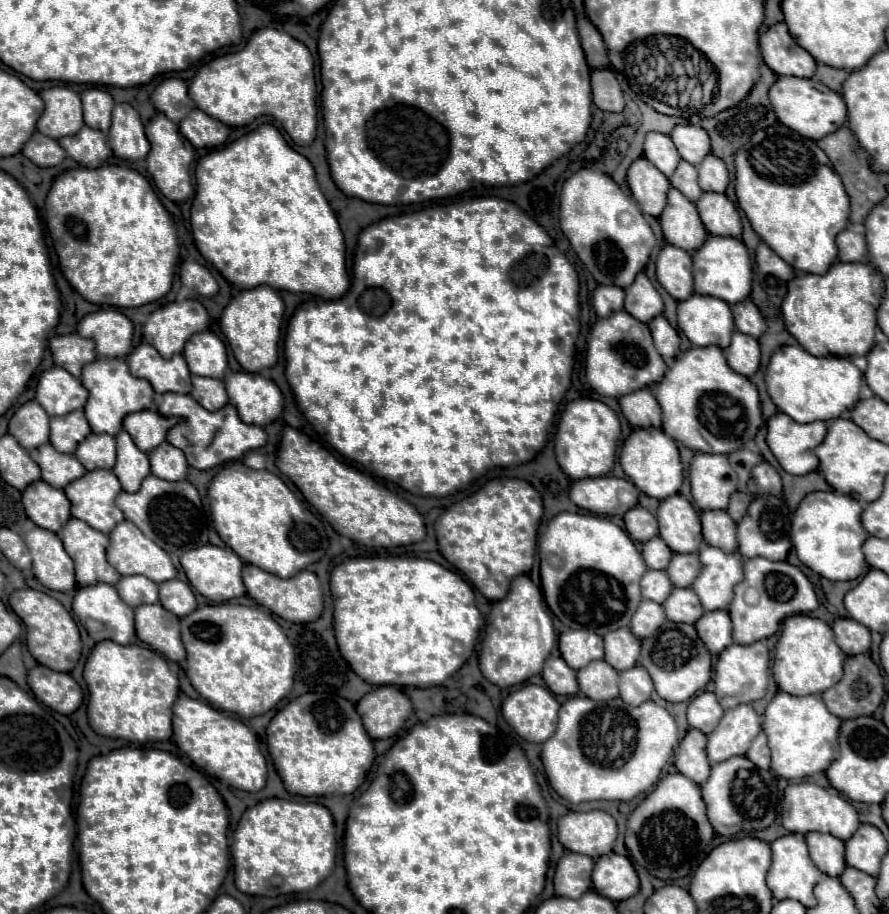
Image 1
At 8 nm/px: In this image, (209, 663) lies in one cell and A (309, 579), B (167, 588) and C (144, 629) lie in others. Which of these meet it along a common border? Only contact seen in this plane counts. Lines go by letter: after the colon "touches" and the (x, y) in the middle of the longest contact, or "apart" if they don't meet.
A: touches (265, 608)
B: touches (190, 613)
C: touches (182, 642)

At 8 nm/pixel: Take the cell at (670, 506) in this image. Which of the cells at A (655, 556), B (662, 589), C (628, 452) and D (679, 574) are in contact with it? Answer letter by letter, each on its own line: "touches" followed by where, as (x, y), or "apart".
A: touches (666, 543)
B: apart
C: touches (667, 497)
D: touches (685, 552)

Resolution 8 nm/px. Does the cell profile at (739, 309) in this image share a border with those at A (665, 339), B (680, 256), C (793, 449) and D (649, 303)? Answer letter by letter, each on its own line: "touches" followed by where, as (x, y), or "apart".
A: apart
B: apart
C: apart
D: apart

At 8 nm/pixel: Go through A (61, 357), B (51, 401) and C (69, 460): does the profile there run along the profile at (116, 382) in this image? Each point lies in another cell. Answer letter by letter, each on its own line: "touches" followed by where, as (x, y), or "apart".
A: touches (85, 364)
B: touches (87, 391)
C: apart

